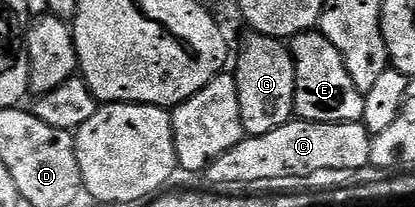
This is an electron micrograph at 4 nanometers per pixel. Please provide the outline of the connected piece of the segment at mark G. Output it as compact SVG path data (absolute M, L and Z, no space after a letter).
M245 33L240 51L235 51L234 77L238 84L238 104L242 107L242 128L245 135L262 136L293 121L296 108L296 65L291 49L281 39Z

